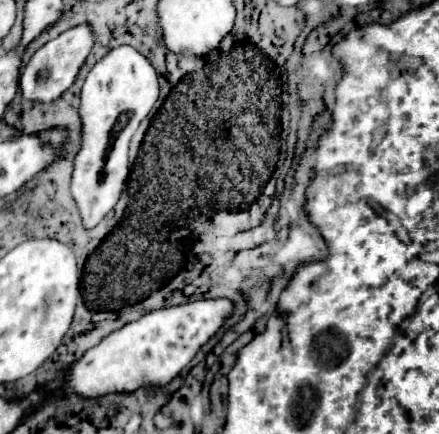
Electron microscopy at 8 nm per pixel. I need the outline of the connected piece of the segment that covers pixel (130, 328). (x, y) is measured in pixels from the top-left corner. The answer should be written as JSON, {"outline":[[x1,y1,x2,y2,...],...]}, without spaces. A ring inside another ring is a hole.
{"outline":[[218,298,144,314,140,320,120,328,120,332,106,336,96,348,88,350,84,358,72,366,66,378,66,392,96,398,108,392,132,392,140,386,164,386,178,376,178,372,196,356,200,346,204,346,208,338,216,334,230,312,232,302]]}

